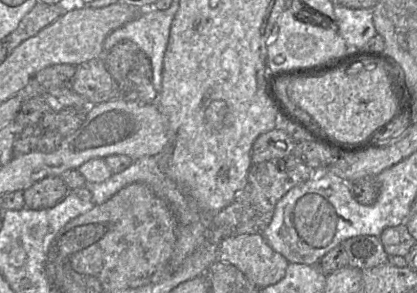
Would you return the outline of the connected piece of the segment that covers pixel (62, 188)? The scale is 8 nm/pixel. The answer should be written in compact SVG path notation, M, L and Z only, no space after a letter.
M48 176L23 191L25 208L32 210L49 209L68 195L70 189L61 176Z

